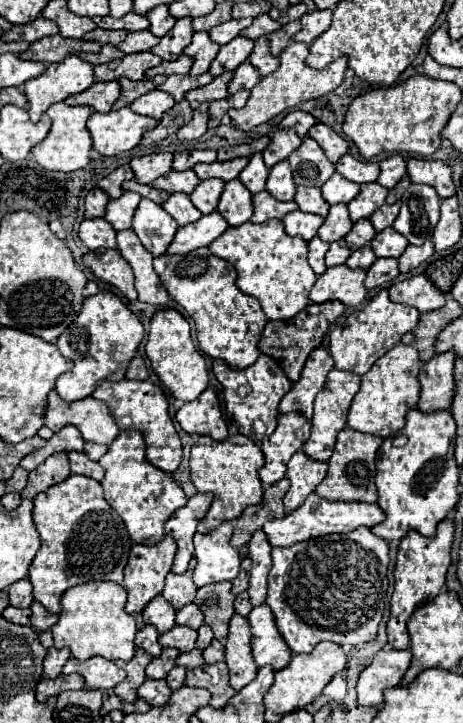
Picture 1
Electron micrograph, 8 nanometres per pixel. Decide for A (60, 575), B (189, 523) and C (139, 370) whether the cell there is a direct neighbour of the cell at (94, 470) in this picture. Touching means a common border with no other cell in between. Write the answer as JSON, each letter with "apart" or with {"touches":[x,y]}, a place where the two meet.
{"A":{"touches":[86,476]},"B":"apart","C":"apart"}

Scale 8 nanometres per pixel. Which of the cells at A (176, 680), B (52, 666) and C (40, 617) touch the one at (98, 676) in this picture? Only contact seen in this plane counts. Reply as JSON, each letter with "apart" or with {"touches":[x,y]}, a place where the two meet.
{"A":"apart","B":{"touches":[64,664]},"C":"apart"}

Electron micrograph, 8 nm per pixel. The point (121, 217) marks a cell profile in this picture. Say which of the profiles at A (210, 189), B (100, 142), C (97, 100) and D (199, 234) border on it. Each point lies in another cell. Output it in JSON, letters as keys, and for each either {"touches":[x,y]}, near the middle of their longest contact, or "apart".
{"A":"apart","B":"apart","C":"apart","D":"apart"}

